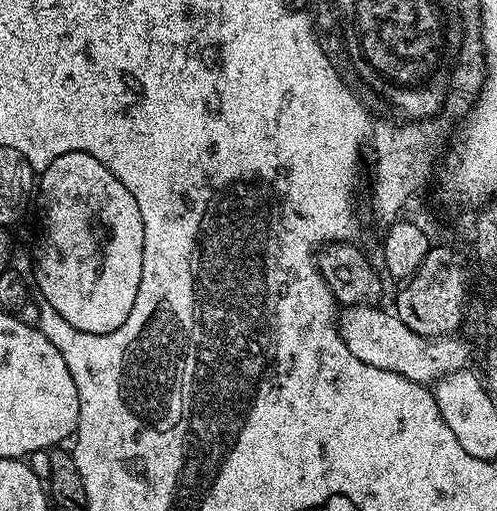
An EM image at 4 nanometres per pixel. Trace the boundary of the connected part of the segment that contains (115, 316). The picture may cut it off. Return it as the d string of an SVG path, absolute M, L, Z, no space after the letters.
M77 151L76 153L64 153L52 161L45 171L40 175L40 195L42 191L42 223L46 228L42 231L42 240L38 243L38 260L34 263L34 279L36 291L43 295L45 306L56 309L68 325L72 325L81 331L88 333L108 333L112 329L120 329L128 321L128 313L132 313L132 305L138 303L138 290L140 289L140 277L142 276L142 266L144 265L144 221L140 217L140 209L128 193L126 186L117 179L114 174L106 168L96 157L92 157L87 151Z

